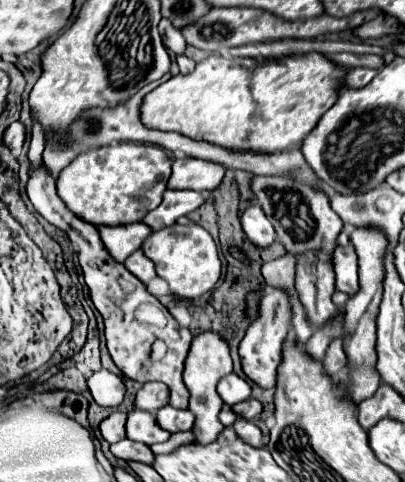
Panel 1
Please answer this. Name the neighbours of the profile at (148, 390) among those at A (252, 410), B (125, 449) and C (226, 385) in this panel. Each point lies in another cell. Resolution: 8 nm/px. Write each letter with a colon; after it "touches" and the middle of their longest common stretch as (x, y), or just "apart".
A: apart
B: apart
C: apart

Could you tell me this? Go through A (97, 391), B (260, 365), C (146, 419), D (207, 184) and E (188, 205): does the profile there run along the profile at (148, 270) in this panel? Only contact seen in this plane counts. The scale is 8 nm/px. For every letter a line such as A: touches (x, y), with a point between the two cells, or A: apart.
A: apart
B: apart
C: apart
D: apart
E: apart

